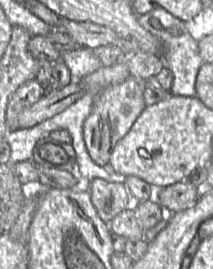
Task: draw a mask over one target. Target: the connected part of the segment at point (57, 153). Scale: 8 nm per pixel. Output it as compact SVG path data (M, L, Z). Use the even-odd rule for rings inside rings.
M45 137L36 143L31 161L35 165L68 172L74 172L77 168L72 144L59 142L51 137Z

